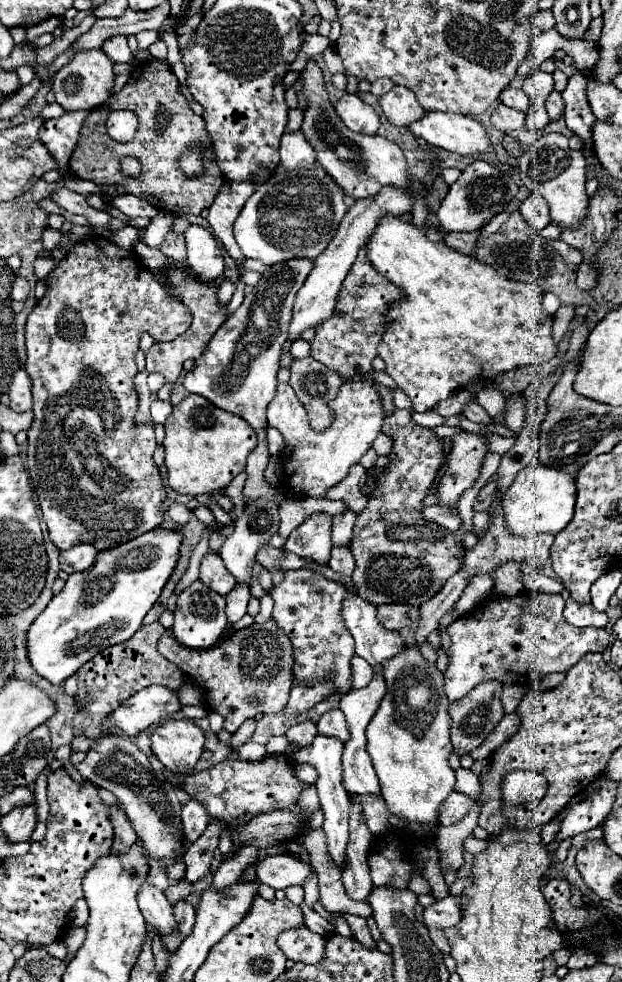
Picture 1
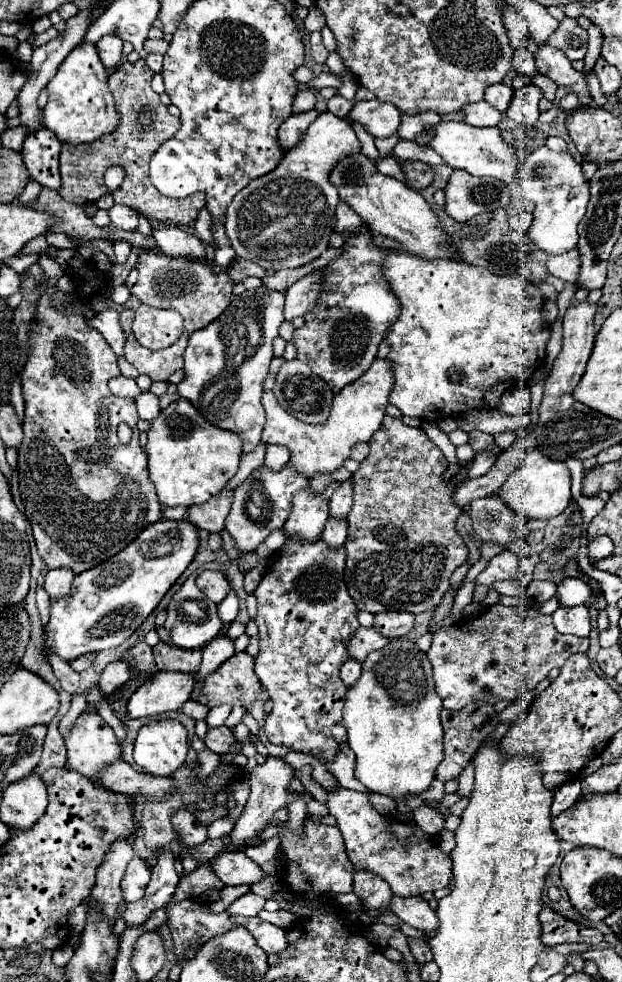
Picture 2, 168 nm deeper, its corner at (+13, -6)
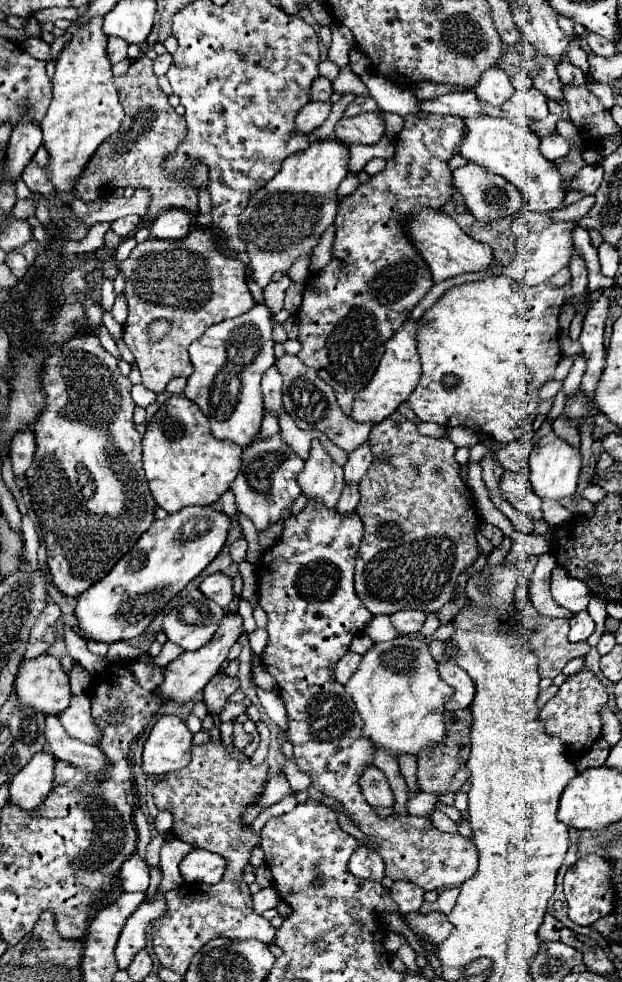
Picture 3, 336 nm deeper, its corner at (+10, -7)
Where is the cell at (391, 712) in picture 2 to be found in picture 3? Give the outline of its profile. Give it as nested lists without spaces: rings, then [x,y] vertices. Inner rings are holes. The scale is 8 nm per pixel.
[[[402,636],[388,642],[378,642],[362,662],[356,674],[344,684],[346,692],[352,696],[356,710],[362,718],[362,736],[372,742],[372,746],[388,750],[394,758],[410,754],[418,758],[424,750],[436,750],[444,732],[444,704],[450,700],[454,690],[438,676],[436,662],[430,656],[428,644]]]

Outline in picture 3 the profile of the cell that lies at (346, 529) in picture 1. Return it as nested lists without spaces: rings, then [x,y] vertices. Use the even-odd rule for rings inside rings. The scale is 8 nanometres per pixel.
[[[368,444],[360,446],[360,450],[356,450],[356,454],[350,454],[350,458],[344,466],[344,484],[348,484],[348,486],[360,484],[370,462],[372,462],[372,452],[370,452]]]

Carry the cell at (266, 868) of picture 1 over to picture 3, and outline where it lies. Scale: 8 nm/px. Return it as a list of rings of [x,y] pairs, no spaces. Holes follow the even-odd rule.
[[[194,850],[190,852],[182,864],[180,874],[186,882],[204,882],[204,884],[218,884],[226,872],[226,860],[220,854]]]

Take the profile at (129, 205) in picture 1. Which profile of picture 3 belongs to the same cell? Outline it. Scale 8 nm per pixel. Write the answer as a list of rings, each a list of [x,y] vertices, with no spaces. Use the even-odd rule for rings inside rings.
[[[136,214],[124,216],[124,218],[118,218],[118,220],[112,222],[112,230],[114,230],[118,236],[128,236],[128,234],[132,234],[132,232],[136,230],[138,222],[140,222],[140,216],[136,216]]]

